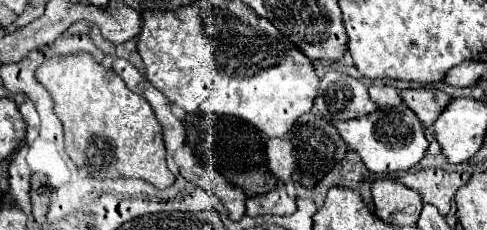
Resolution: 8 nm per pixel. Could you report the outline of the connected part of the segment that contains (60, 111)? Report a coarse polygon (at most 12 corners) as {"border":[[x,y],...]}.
{"border":[[88,53],[44,61],[64,149],[96,179],[174,183],[148,101]]}

